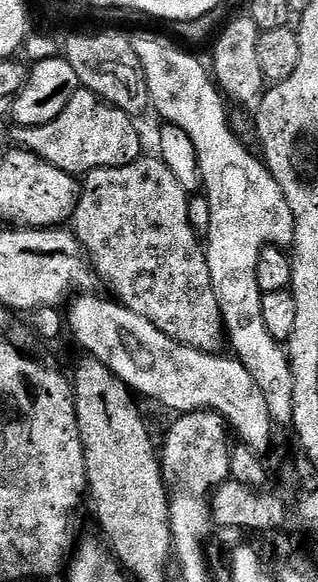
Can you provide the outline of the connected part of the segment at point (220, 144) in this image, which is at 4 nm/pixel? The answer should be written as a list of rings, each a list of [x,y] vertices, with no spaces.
[[[144,33],[131,34],[132,50],[142,63],[144,78],[148,84],[148,100],[151,108],[157,109],[169,125],[182,127],[186,135],[190,135],[190,143],[194,143],[194,151],[200,164],[200,180],[202,193],[208,198],[210,205],[210,225],[206,232],[206,252],[210,279],[214,287],[214,295],[218,299],[220,314],[230,334],[230,345],[233,345],[235,356],[248,365],[250,375],[258,387],[264,392],[266,403],[270,407],[273,418],[277,422],[287,422],[292,418],[292,400],[294,399],[294,379],[290,375],[290,363],[285,346],[266,331],[266,323],[262,323],[262,307],[260,297],[254,295],[254,274],[256,260],[266,245],[291,246],[294,239],[294,215],[282,195],[282,187],[274,179],[267,165],[259,156],[248,153],[248,149],[232,134],[228,121],[224,118],[225,98],[222,96],[209,70],[196,57],[191,57],[184,49],[179,49],[172,41],[164,37],[147,37]]]

